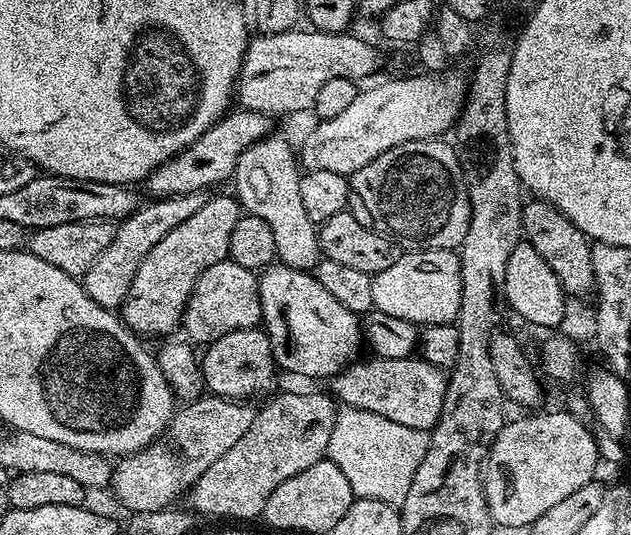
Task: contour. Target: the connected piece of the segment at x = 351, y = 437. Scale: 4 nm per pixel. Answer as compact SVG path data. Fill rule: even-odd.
M345 407L338 412L333 424L327 457L336 463L343 475L347 475L347 483L351 483L354 498L381 500L391 506L400 507L407 499L407 491L415 479L415 471L428 446L428 436L422 430L403 427L403 423L391 423L391 419L383 419L383 415L375 415L366 409Z

